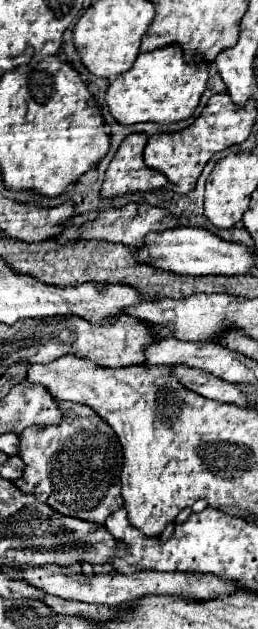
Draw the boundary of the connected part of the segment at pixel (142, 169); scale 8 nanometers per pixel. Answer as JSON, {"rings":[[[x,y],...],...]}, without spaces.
{"rings":[[[129,134],[119,150],[115,152],[109,168],[105,172],[105,180],[101,186],[101,196],[121,196],[127,192],[145,192],[165,186],[165,176],[157,170],[151,170],[143,162],[143,148],[147,144],[147,134]]]}

